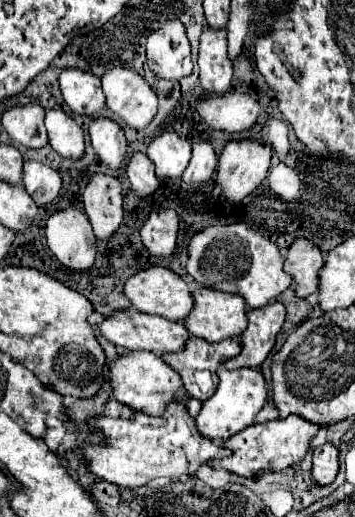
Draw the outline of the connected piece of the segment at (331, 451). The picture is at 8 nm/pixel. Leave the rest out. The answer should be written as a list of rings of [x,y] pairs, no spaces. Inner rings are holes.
[[[325,443],[317,449],[313,449],[313,467],[311,467],[311,479],[317,485],[329,485],[335,481],[335,475],[339,471],[339,451]]]

